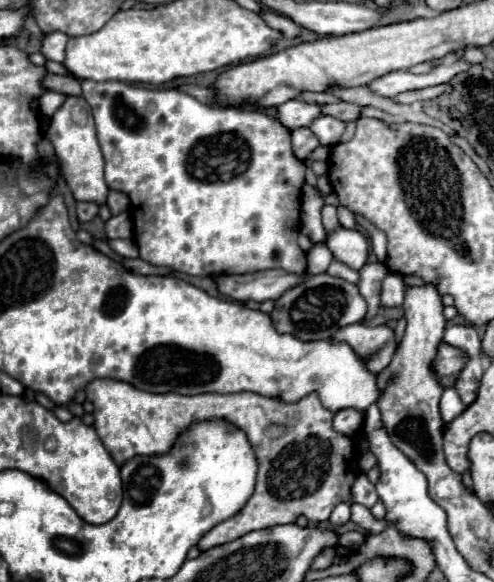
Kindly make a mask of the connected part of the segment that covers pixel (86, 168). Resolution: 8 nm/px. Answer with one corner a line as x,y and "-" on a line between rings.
68,96
64,106
52,116
50,126
44,134
56,148
56,156
60,162
60,170
78,202
96,202
106,204
110,188
104,180
104,158
94,130
92,110
82,96

